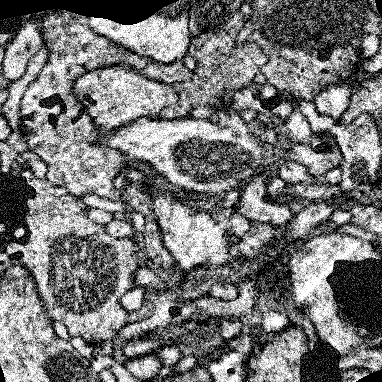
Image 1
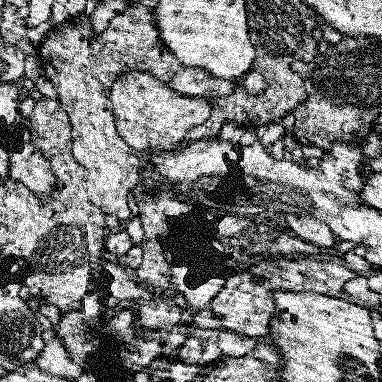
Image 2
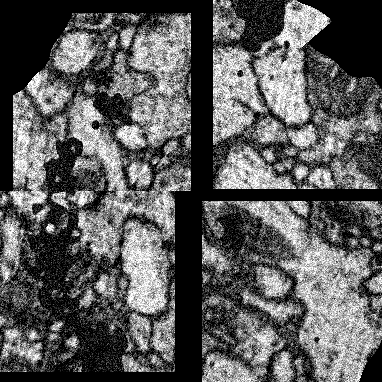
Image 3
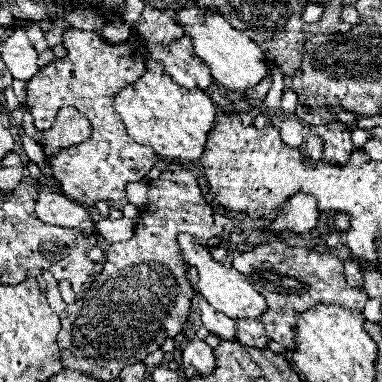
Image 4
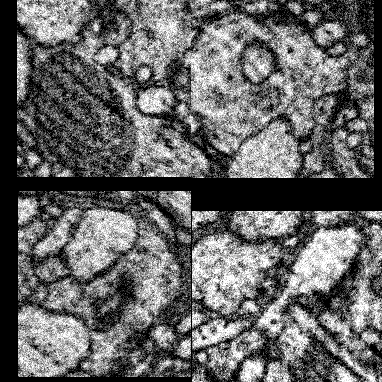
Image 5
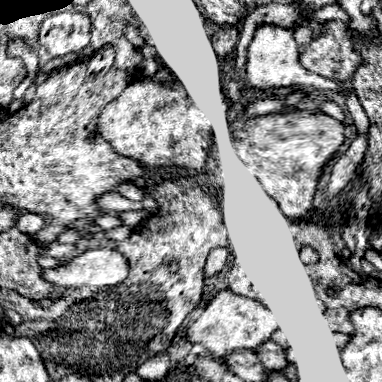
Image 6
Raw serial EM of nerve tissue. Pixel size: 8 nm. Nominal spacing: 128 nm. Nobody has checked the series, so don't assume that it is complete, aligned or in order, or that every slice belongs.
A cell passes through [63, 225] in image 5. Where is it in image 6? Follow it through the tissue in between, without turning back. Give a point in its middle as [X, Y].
[244, 363]

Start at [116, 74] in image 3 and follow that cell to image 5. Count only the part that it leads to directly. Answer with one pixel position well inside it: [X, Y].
[256, 60]

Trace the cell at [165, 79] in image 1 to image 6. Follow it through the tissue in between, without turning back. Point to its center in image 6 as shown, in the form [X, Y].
[223, 44]

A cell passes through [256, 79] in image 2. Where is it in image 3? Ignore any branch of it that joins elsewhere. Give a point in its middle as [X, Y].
[307, 137]

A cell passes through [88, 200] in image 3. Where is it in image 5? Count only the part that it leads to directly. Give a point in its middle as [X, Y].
[158, 100]

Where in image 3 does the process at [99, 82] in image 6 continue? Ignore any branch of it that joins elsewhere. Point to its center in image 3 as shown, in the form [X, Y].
[166, 48]

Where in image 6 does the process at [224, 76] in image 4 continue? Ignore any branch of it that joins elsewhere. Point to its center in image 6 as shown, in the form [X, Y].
[271, 53]

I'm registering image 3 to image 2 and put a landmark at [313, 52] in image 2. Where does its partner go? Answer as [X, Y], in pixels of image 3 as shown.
[366, 128]

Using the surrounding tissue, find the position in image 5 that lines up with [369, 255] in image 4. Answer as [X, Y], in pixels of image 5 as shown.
[150, 369]

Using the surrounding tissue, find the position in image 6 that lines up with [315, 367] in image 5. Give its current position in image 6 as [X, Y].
[367, 45]

